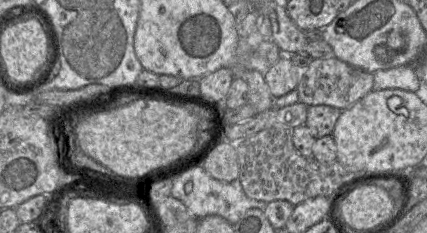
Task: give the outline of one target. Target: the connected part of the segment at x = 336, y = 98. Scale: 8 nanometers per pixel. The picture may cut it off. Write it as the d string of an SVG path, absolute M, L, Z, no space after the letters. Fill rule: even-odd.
M335 56L329 59L312 59L305 68L301 69L301 79L296 90L299 102L308 107L326 105L343 111L373 90L373 73L353 67Z

